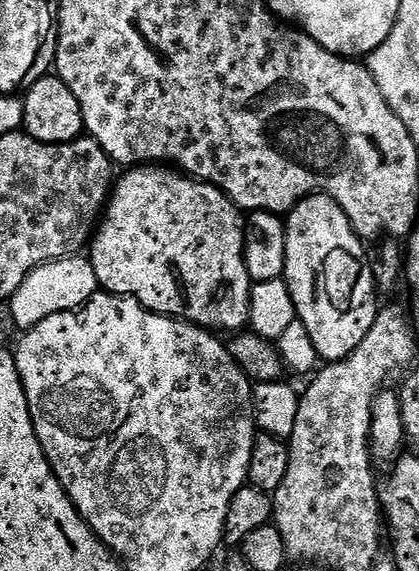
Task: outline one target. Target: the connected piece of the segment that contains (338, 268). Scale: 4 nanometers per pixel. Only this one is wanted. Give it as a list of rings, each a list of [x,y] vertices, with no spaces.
[[[313,193],[304,197],[289,210],[285,221],[285,238],[287,255],[283,277],[289,282],[297,320],[302,321],[307,327],[307,335],[311,335],[311,343],[315,343],[315,351],[322,362],[343,361],[363,343],[367,331],[371,331],[371,323],[375,323],[379,312],[379,286],[377,278],[373,275],[371,257],[367,249],[365,253],[366,242],[358,237],[351,227],[343,207],[339,207],[339,203],[335,203],[335,199],[331,199],[325,193]]]

